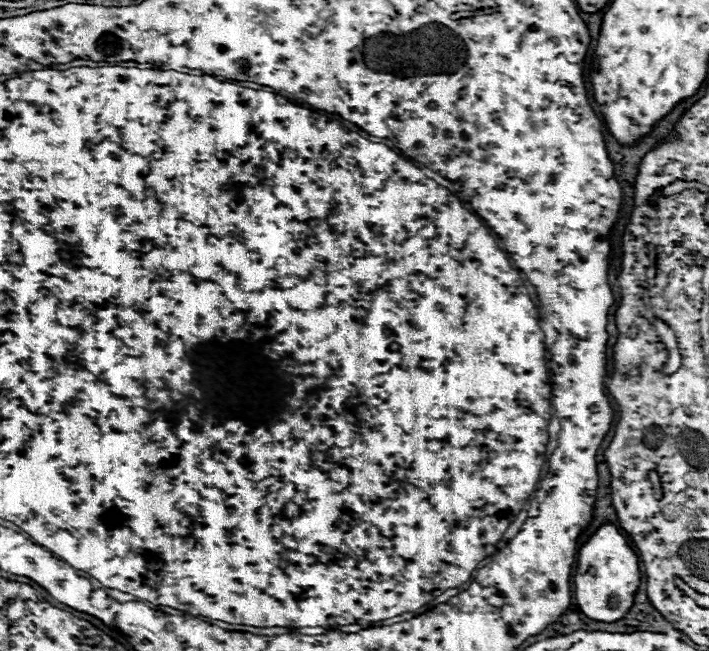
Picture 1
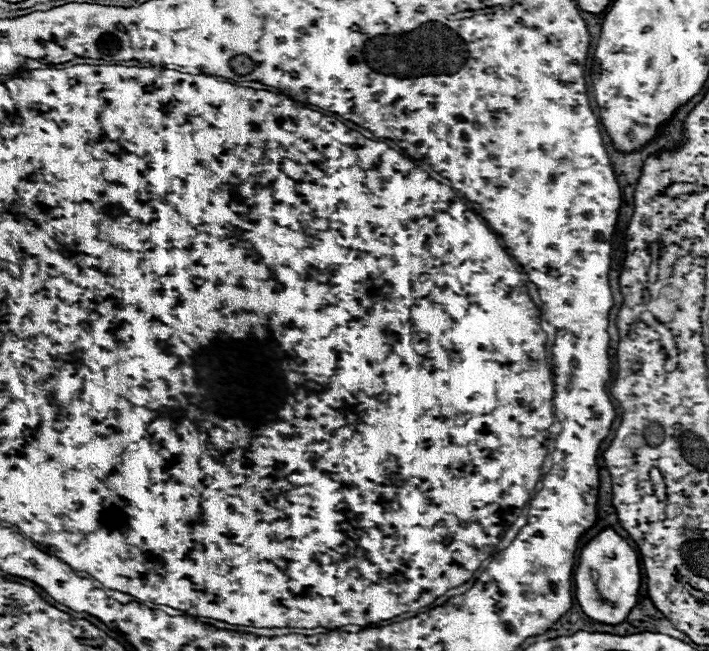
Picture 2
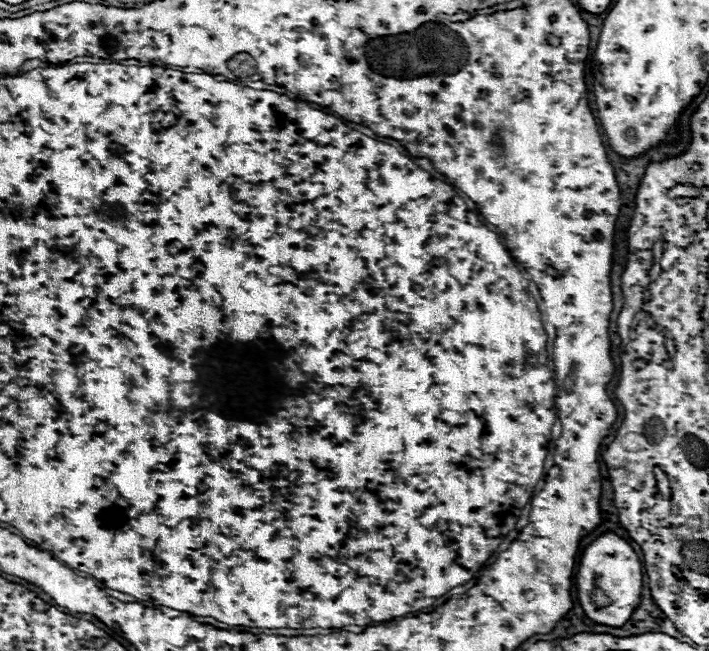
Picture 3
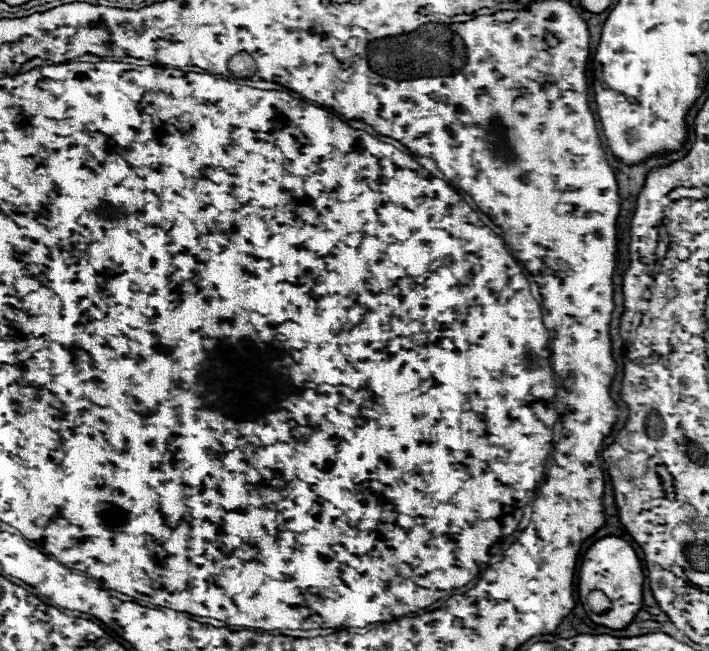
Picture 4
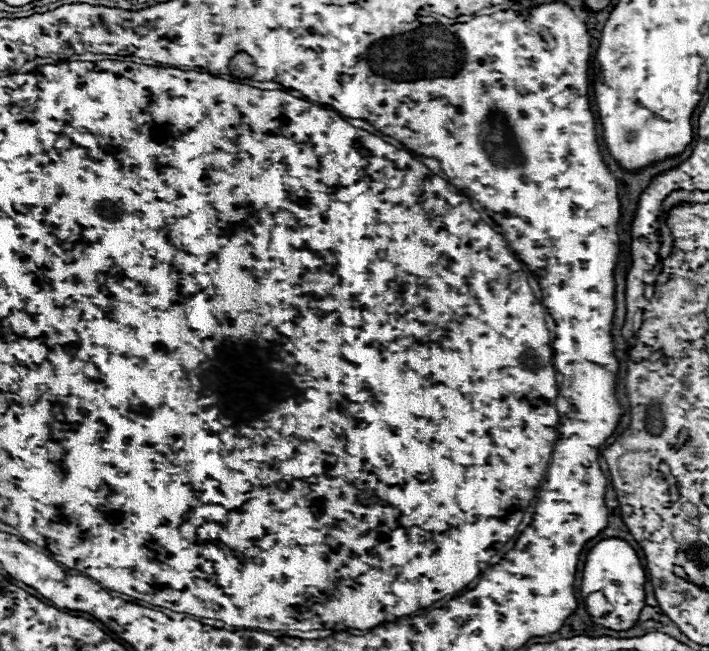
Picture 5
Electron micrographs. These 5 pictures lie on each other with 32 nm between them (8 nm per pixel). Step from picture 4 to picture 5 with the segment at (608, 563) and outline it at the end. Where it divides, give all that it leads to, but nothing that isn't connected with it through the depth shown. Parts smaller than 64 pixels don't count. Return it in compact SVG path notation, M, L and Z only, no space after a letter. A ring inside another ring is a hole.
M608 538L608 540L598 542L588 552L580 594L582 594L582 598L586 598L592 592L602 592L606 596L606 600L612 604L614 610L608 616L594 620L598 626L610 628L610 630L630 630L638 622L640 612L646 606L644 584L646 584L646 572L644 572L644 566L638 558L636 550L620 538Z

